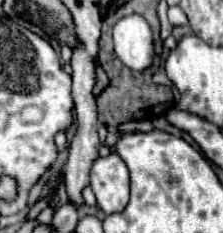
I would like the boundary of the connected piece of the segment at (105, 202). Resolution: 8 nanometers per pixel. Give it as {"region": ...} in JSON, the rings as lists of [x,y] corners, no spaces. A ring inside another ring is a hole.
{"region":[[[119,154],[97,158],[91,168],[91,188],[99,208],[109,216],[123,212],[129,202],[129,172]]]}

